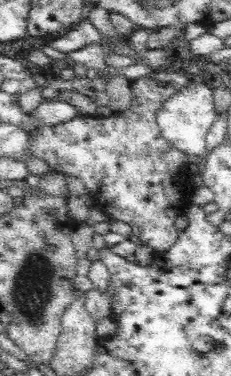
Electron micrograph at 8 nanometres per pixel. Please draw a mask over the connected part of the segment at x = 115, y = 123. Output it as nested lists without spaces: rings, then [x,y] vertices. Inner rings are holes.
[[[153,71],[150,74],[147,74],[143,77],[137,78],[134,81],[130,81],[131,88],[131,102],[130,108],[126,111],[122,112],[119,115],[113,114],[110,117],[99,117],[99,116],[91,116],[91,115],[82,115],[75,116],[73,120],[69,120],[67,122],[63,122],[63,124],[53,124],[48,125],[44,124],[43,128],[36,128],[35,132],[32,132],[29,135],[29,148],[30,154],[40,158],[45,161],[51,168],[59,173],[62,173],[65,176],[76,177],[79,178],[85,184],[86,189],[88,190],[88,194],[94,197],[95,206],[98,207],[99,210],[104,212],[104,214],[113,220],[123,220],[123,222],[127,222],[129,226],[132,228],[132,234],[135,234],[139,240],[141,240],[141,245],[145,244],[145,246],[151,246],[154,251],[163,251],[167,250],[167,248],[171,248],[172,244],[175,244],[177,237],[179,236],[180,230],[175,227],[175,218],[177,216],[184,214],[183,210],[187,208],[193,208],[191,200],[189,199],[192,193],[195,191],[195,186],[192,185],[189,180],[191,177],[190,174],[186,174],[186,166],[189,162],[186,161],[188,157],[187,154],[181,152],[179,149],[175,147],[171,147],[170,144],[162,137],[160,133],[160,128],[158,122],[156,121],[157,111],[160,109],[161,103],[169,98],[171,95],[174,95],[176,92],[179,92],[183,87],[186,87],[190,82],[192,82],[194,78],[190,77],[185,72],[166,72],[166,71]],[[189,187],[192,192],[185,192],[185,188]]]

